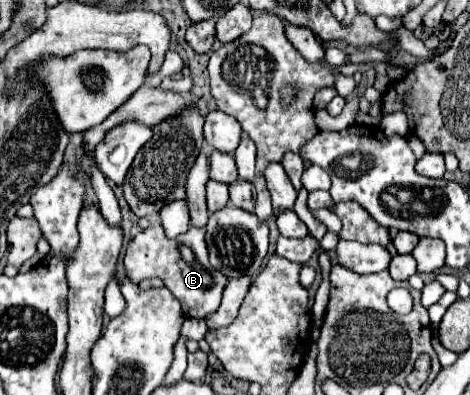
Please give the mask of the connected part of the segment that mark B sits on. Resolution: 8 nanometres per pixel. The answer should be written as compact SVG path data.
M151 223L151 227L143 229L131 239L125 251L125 259L123 259L125 275L135 285L139 285L143 279L159 277L165 283L165 287L181 303L185 317L205 319L209 313L213 313L219 307L227 277L209 265L207 247L205 247L203 237L205 237L205 229L195 229L191 225L187 233L179 235L177 239L169 239L165 237L161 223Z

